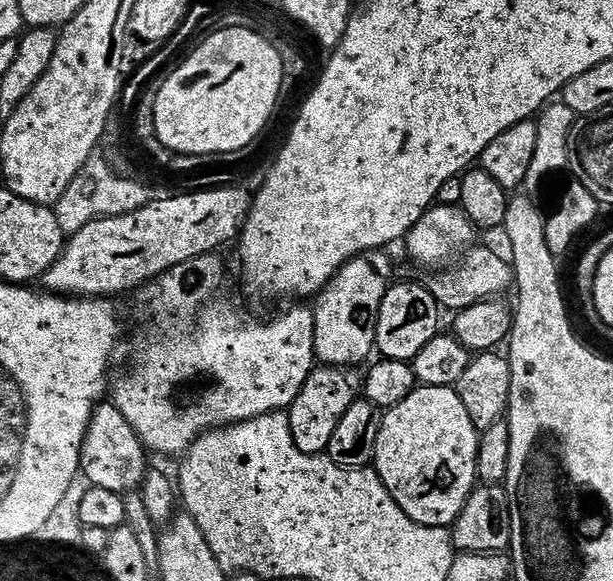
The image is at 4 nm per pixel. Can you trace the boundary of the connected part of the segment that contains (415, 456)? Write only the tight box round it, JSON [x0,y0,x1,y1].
[372,385,480,529]

